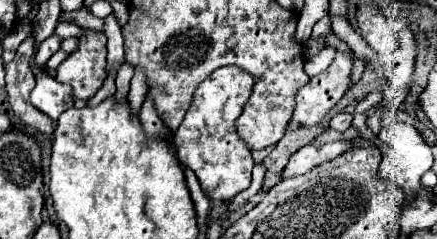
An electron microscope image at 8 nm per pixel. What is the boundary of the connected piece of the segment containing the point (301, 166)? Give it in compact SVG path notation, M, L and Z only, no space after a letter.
M337 140L337 142L331 142L331 144L319 146L319 148L317 146L303 146L299 152L295 152L289 158L289 162L287 162L287 166L281 174L281 180L293 178L293 176L303 176L303 174L311 172L313 168L317 168L319 164L337 158L345 150L349 150L349 144L345 140Z

